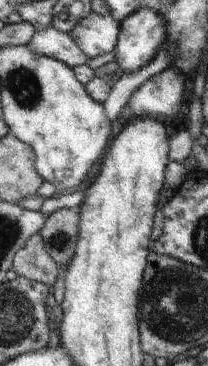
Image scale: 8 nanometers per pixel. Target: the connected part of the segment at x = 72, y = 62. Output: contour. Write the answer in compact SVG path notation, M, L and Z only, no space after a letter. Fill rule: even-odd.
M52 24L41 31L34 31L27 48L37 56L54 57L72 70L89 60L77 48L68 32L57 30Z

